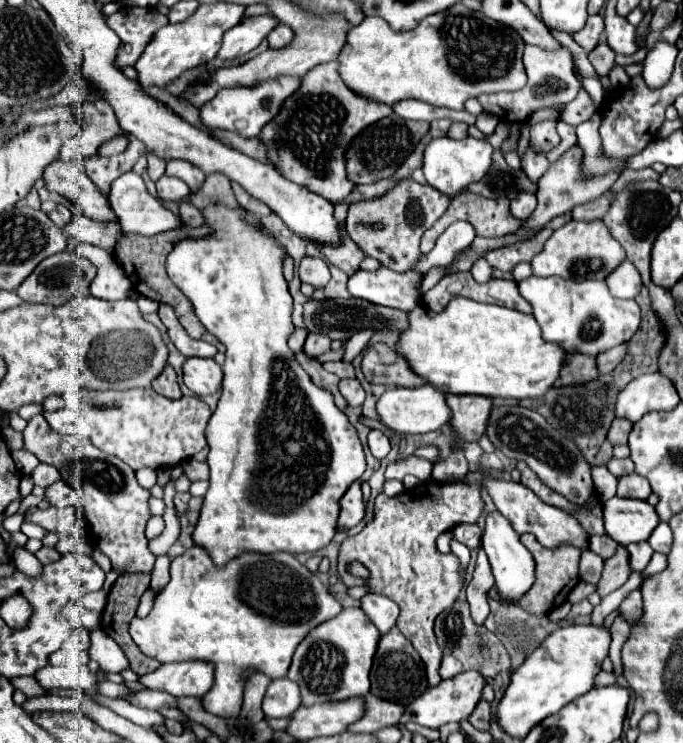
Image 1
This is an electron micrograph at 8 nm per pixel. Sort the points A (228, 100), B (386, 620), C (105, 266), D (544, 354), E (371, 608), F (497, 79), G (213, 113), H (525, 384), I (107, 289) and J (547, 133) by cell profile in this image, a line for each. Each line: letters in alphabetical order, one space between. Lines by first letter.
A G
B E
C I
D H
F
J

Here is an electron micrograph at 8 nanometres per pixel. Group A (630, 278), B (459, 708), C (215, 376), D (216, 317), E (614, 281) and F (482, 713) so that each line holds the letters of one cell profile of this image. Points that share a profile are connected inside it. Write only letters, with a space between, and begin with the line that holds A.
A E
B
C
D
F

